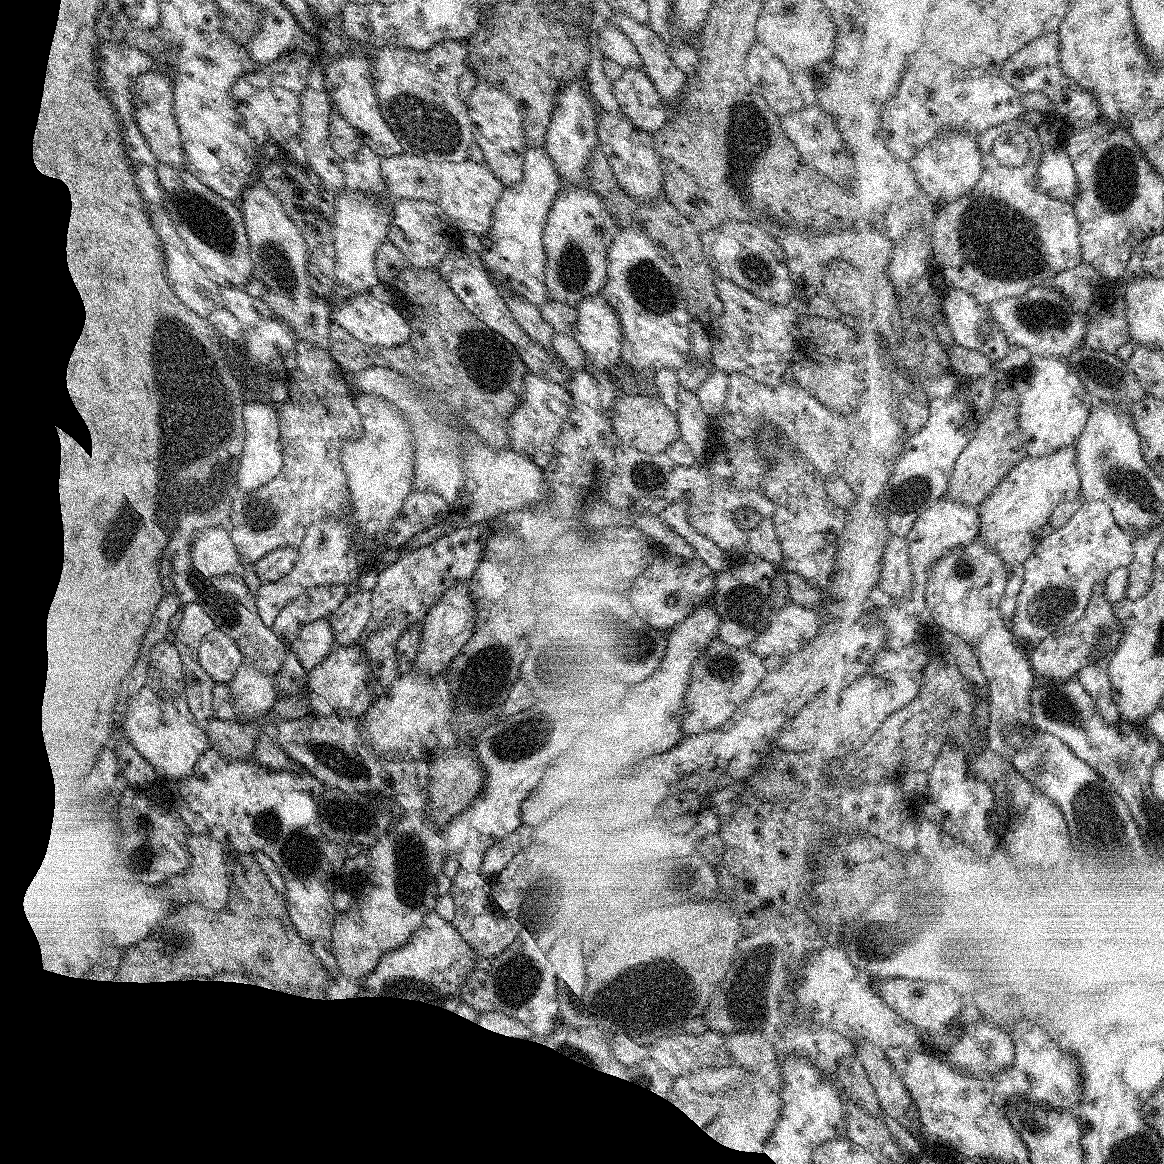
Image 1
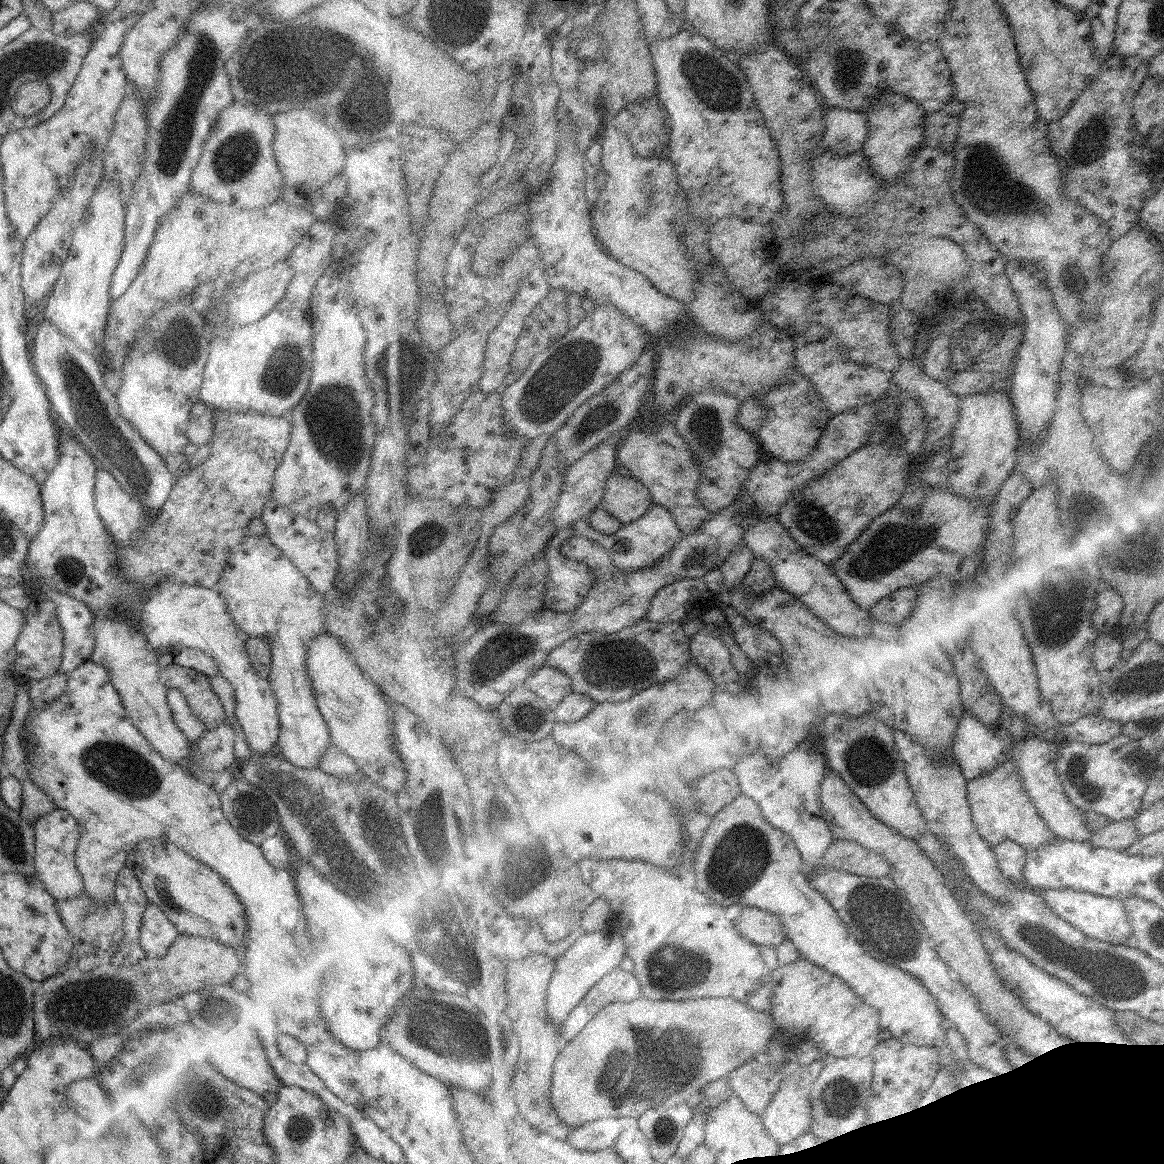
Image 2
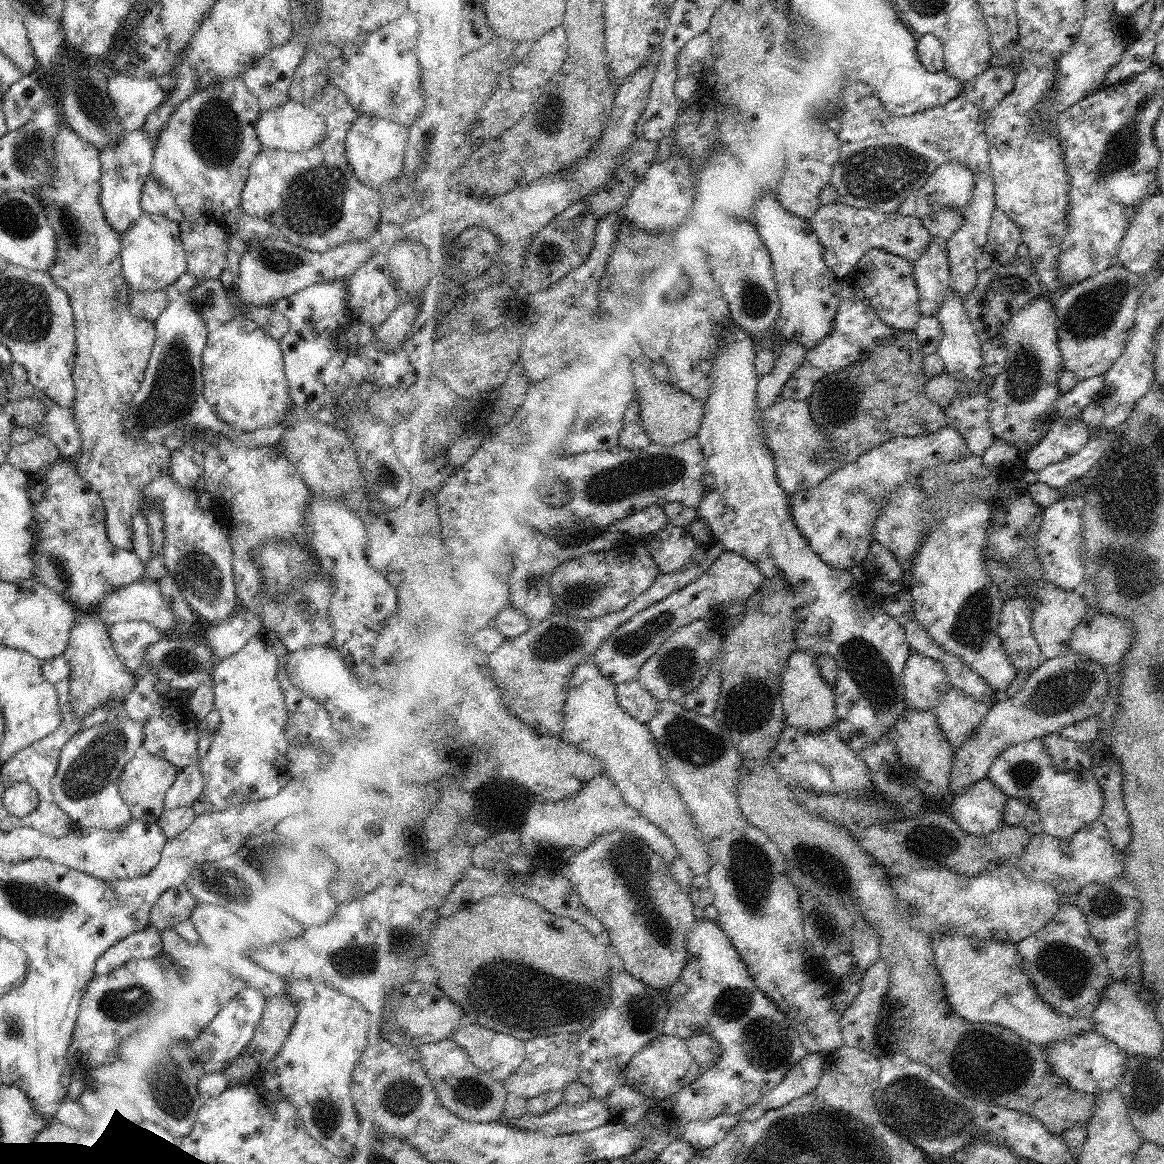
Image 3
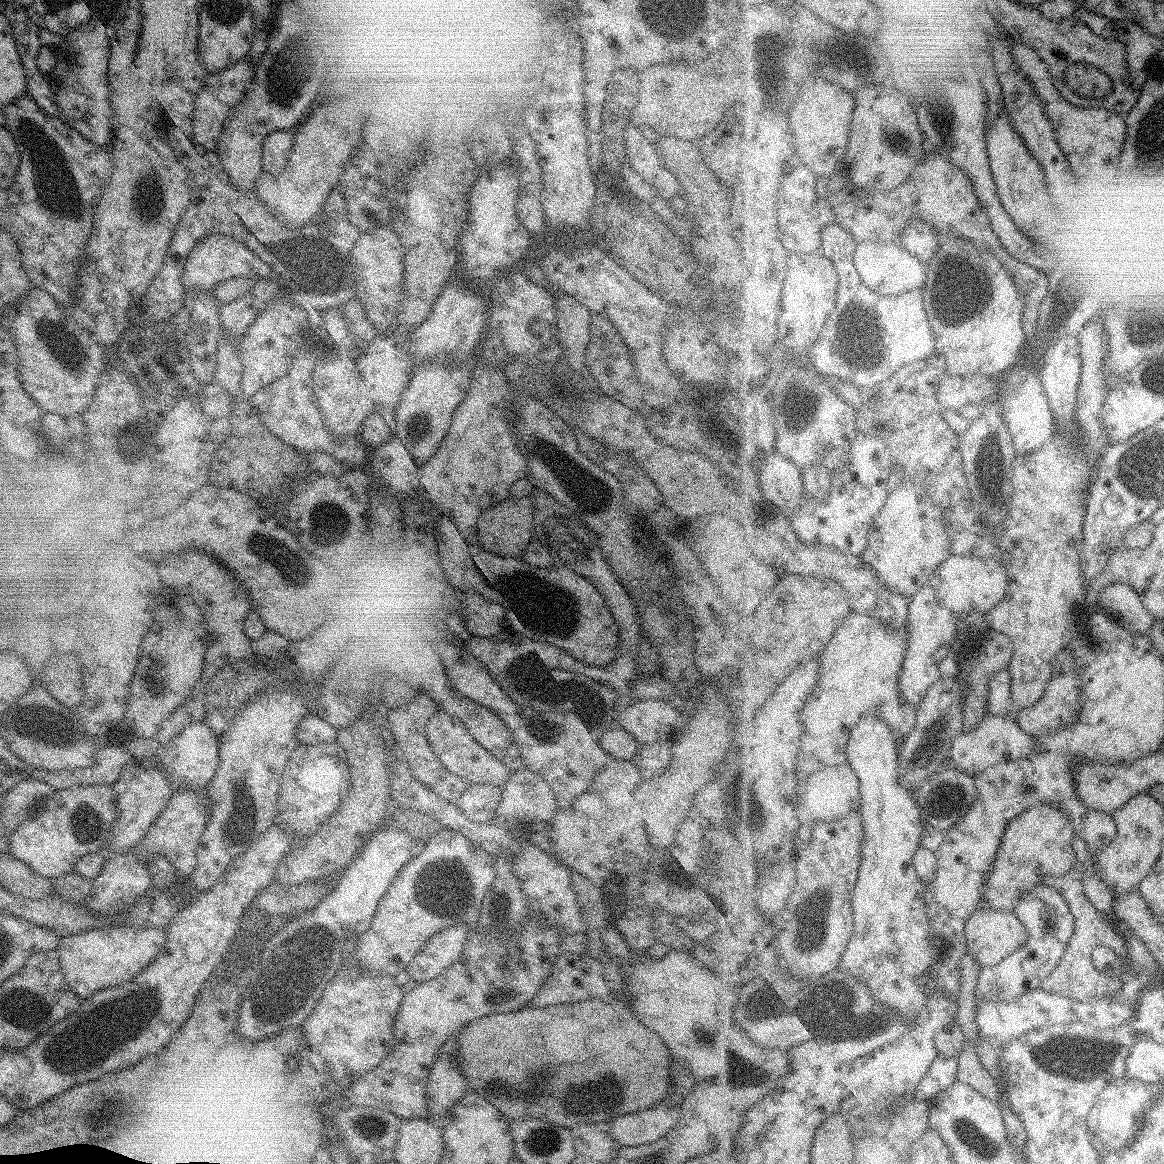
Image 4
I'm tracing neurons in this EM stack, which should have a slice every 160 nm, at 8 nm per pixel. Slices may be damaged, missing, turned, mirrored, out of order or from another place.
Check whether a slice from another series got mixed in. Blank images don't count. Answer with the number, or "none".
none

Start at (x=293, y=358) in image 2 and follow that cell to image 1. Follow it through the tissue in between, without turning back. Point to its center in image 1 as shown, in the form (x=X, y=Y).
(x=1008, y=236)

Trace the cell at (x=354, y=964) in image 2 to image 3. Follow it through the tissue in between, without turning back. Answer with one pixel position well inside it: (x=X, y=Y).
(x=248, y=761)

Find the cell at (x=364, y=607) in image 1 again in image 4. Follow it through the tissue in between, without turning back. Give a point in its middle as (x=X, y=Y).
(x=189, y=759)

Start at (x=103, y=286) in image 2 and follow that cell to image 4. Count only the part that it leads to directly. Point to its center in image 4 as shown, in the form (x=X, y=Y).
(x=1021, y=184)

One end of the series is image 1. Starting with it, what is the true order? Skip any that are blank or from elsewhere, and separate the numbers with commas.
1, 3, 4, 2

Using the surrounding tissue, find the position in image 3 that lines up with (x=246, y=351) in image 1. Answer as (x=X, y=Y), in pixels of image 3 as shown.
(x=1067, y=444)

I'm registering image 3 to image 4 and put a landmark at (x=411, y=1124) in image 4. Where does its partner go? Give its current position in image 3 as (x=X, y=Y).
(x=687, y=1044)

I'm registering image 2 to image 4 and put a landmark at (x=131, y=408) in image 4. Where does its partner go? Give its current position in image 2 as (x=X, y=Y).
(x=1015, y=372)

